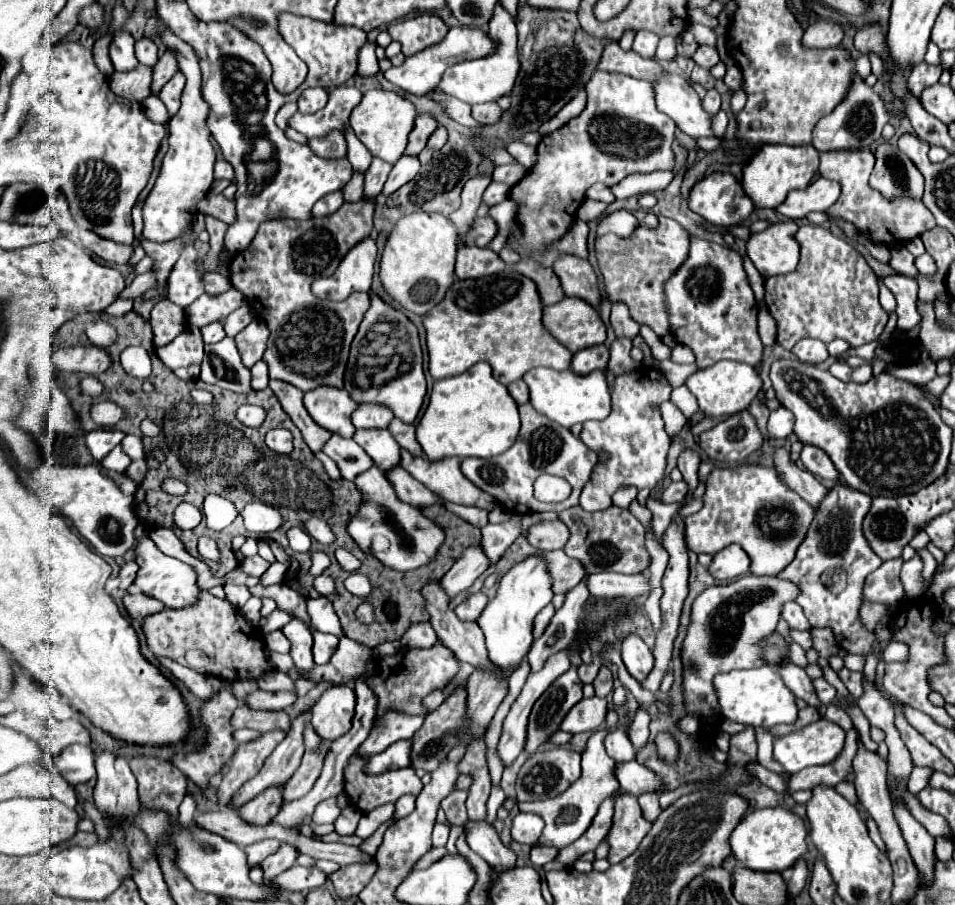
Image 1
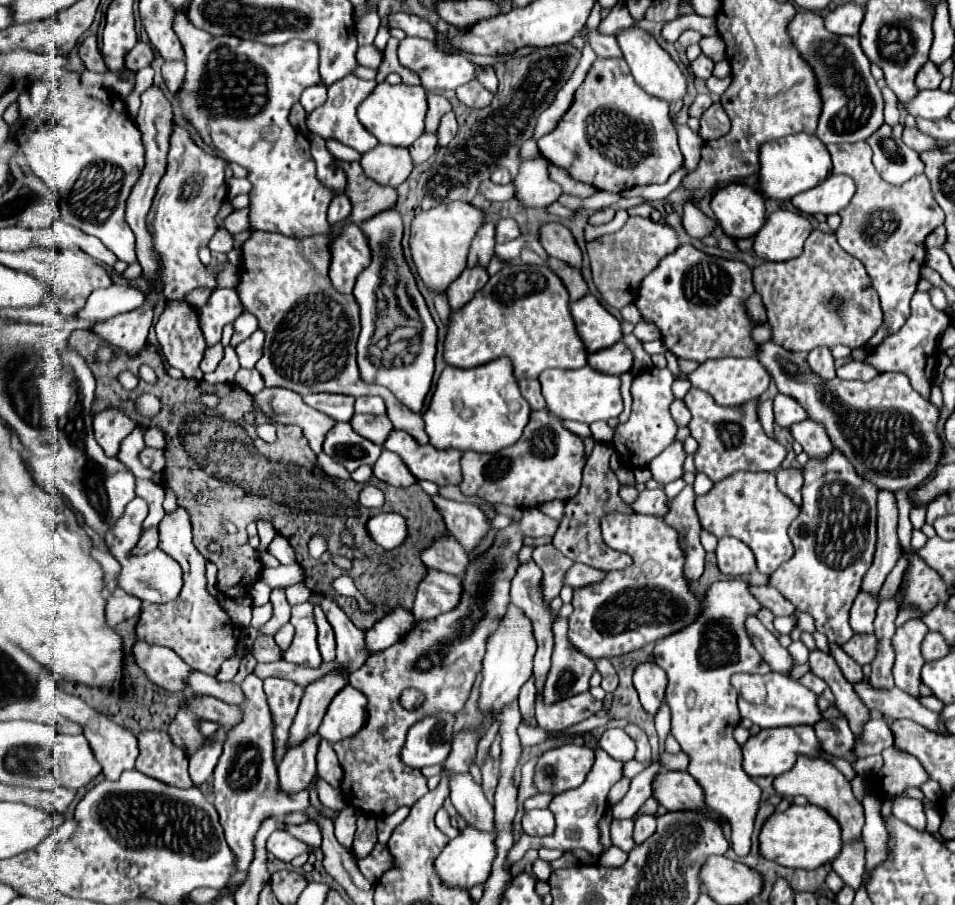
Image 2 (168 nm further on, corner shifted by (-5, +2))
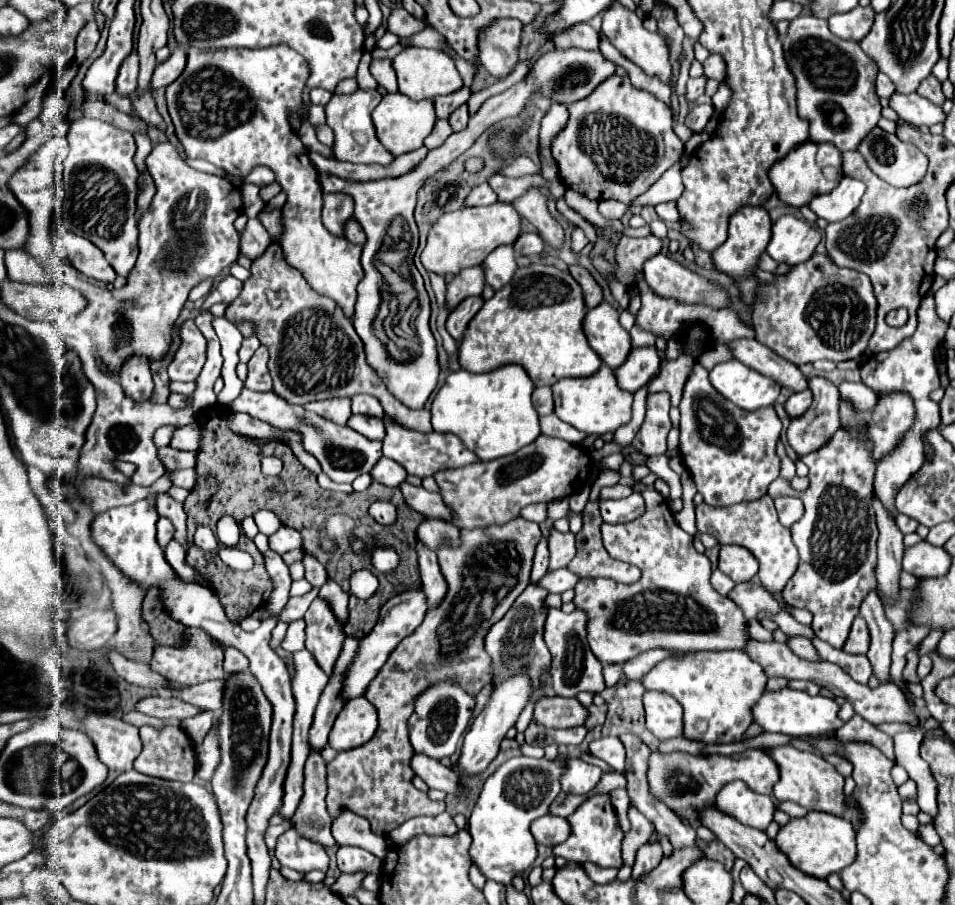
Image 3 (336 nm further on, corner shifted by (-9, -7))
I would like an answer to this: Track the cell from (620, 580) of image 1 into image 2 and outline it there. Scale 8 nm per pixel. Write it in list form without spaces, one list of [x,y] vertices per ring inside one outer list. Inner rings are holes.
[[[572,564],[572,568],[568,568],[568,572],[564,574],[564,584],[572,586],[572,588],[582,588],[592,582],[600,582],[602,578],[604,578],[604,572],[600,572],[592,566]]]

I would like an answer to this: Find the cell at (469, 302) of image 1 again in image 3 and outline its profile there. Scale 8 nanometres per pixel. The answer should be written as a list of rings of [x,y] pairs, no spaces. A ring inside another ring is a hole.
[[[532,263],[514,273],[512,281],[498,289],[492,299],[488,299],[482,309],[470,321],[460,347],[458,363],[470,373],[488,373],[498,367],[516,363],[526,369],[534,387],[554,385],[562,377],[590,377],[602,365],[600,357],[592,351],[582,331],[582,319],[586,315],[586,305],[582,299],[582,289],[568,271],[548,267],[544,263]]]

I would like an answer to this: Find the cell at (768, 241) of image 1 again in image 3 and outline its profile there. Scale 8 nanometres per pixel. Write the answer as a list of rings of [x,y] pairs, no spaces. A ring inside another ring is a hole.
[[[782,215],[772,225],[772,239],[766,247],[766,253],[786,265],[798,265],[808,261],[820,243],[820,231],[804,219],[796,219],[794,215]]]

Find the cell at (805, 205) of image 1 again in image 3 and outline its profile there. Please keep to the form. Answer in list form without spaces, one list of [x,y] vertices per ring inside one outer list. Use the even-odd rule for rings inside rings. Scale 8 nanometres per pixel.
[[[844,177],[836,189],[832,189],[826,195],[814,197],[808,207],[820,219],[826,219],[828,223],[836,223],[854,213],[854,209],[860,205],[864,189],[866,189],[866,185],[860,183],[858,179]]]

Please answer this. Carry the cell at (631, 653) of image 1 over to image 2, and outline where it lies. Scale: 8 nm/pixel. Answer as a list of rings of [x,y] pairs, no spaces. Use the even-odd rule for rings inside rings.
[[[644,662],[634,672],[634,688],[640,694],[640,702],[648,714],[656,714],[664,702],[666,692],[666,676],[660,666],[654,662]]]

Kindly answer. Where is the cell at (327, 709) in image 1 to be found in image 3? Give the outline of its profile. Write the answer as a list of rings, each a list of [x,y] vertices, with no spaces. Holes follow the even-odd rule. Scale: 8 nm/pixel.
[[[356,697],[344,703],[332,731],[328,745],[336,751],[364,745],[376,733],[376,709],[366,697]]]

